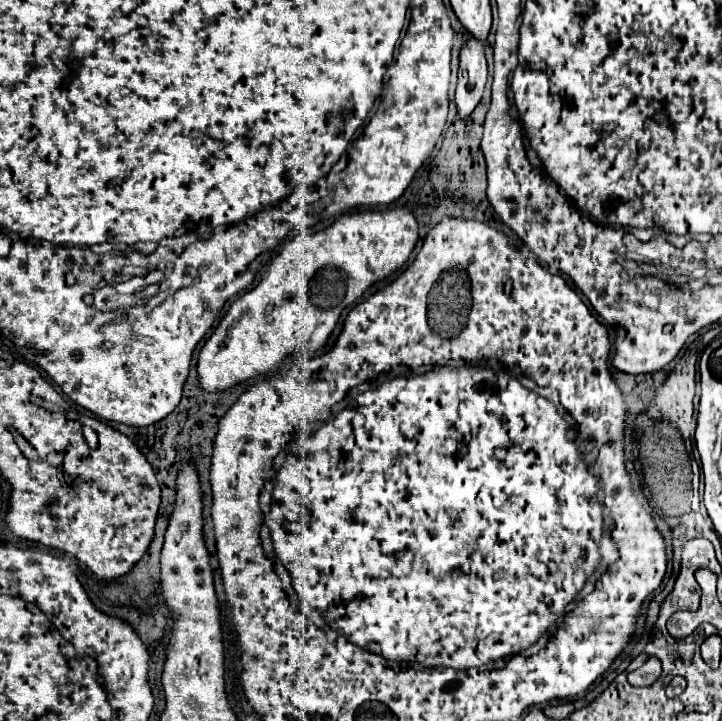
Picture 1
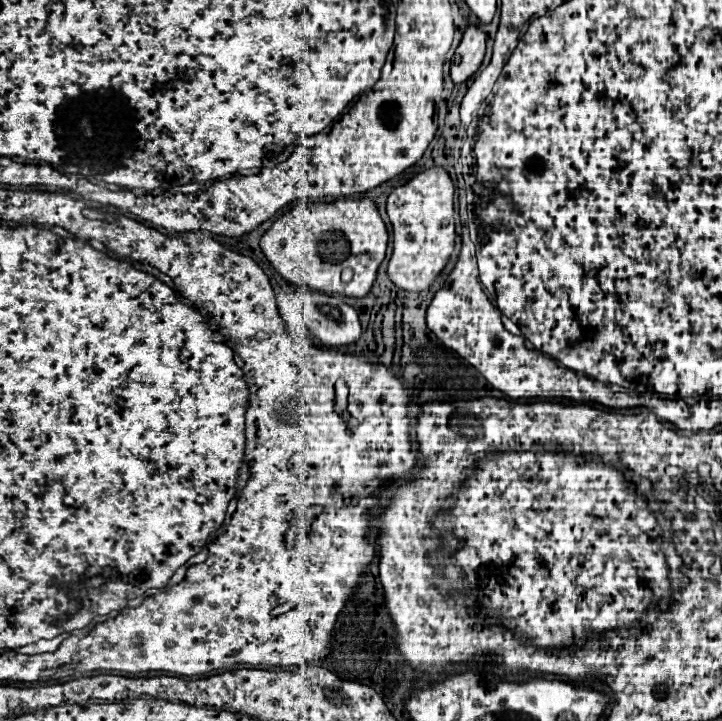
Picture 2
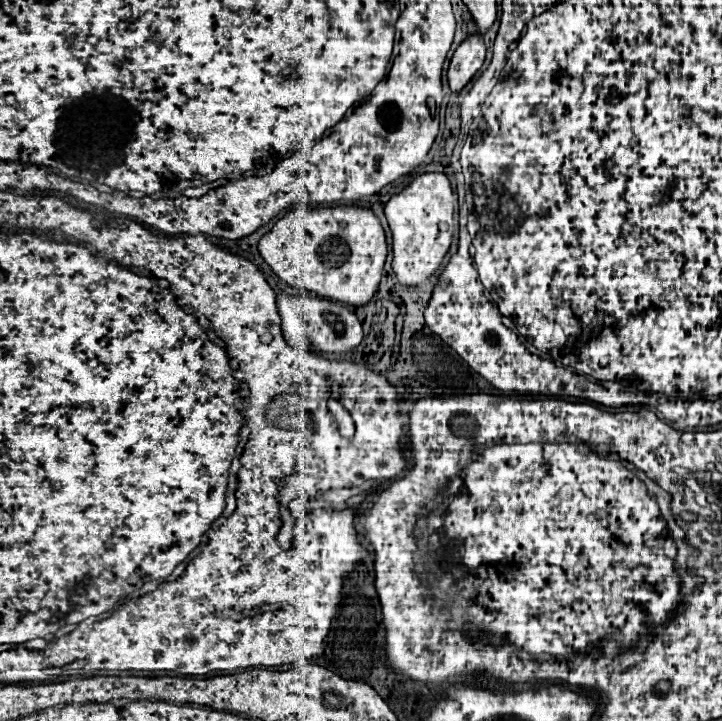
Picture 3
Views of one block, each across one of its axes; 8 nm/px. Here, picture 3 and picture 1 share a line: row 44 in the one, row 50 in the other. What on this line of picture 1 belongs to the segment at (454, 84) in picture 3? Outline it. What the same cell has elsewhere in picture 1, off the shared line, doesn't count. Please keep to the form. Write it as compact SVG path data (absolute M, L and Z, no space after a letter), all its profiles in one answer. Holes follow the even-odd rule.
M470 36L460 48L460 68L456 88L456 106L460 118L468 118L472 110L478 106L484 84L486 84L484 42Z

